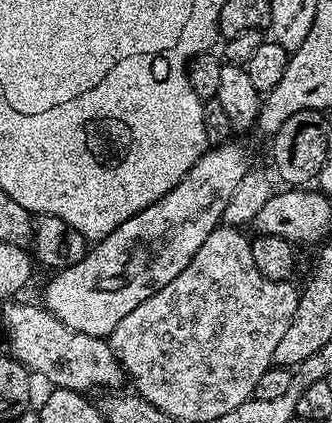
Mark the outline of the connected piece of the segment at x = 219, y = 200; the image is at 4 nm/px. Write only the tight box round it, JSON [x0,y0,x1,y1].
[44,141,251,337]

